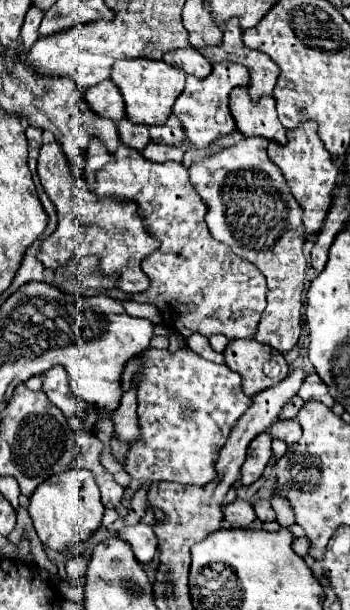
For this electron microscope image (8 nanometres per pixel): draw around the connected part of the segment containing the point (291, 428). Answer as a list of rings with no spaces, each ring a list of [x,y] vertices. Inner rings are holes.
[[[279,420],[275,422],[271,428],[269,428],[269,434],[273,438],[279,438],[283,440],[287,446],[295,444],[301,436],[301,428],[299,428],[299,422],[297,420]]]

